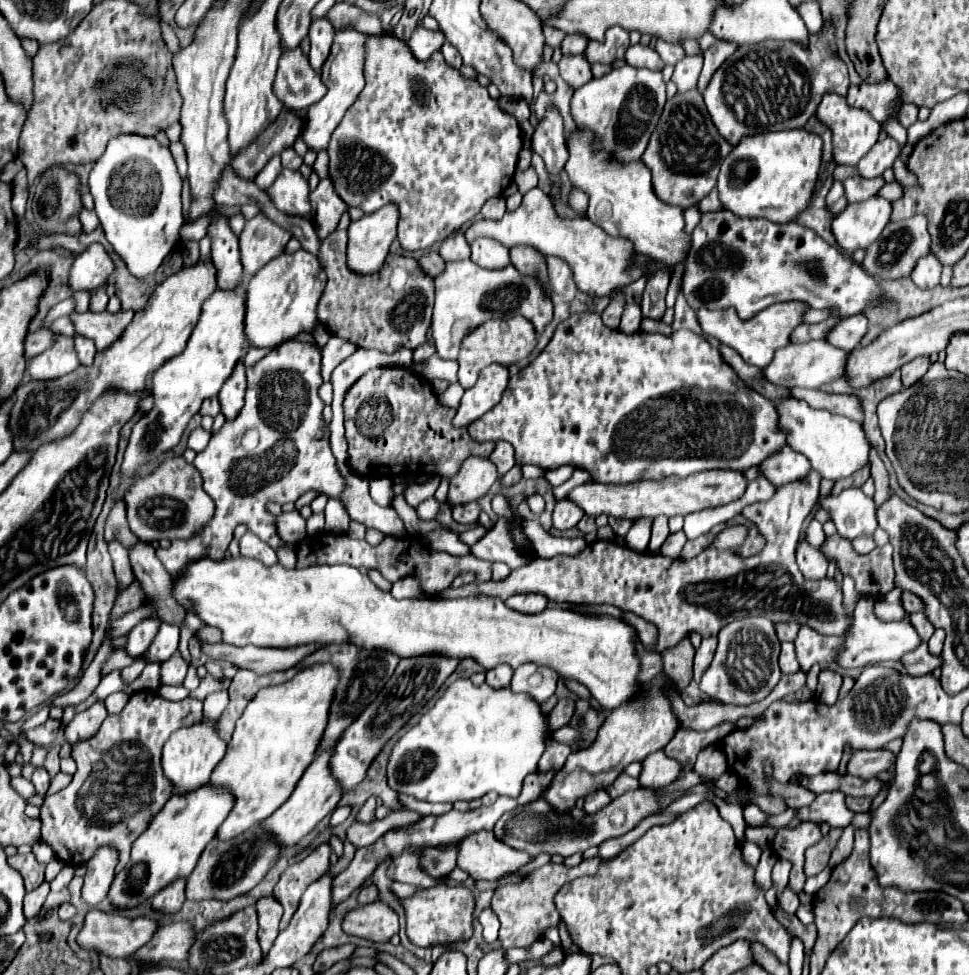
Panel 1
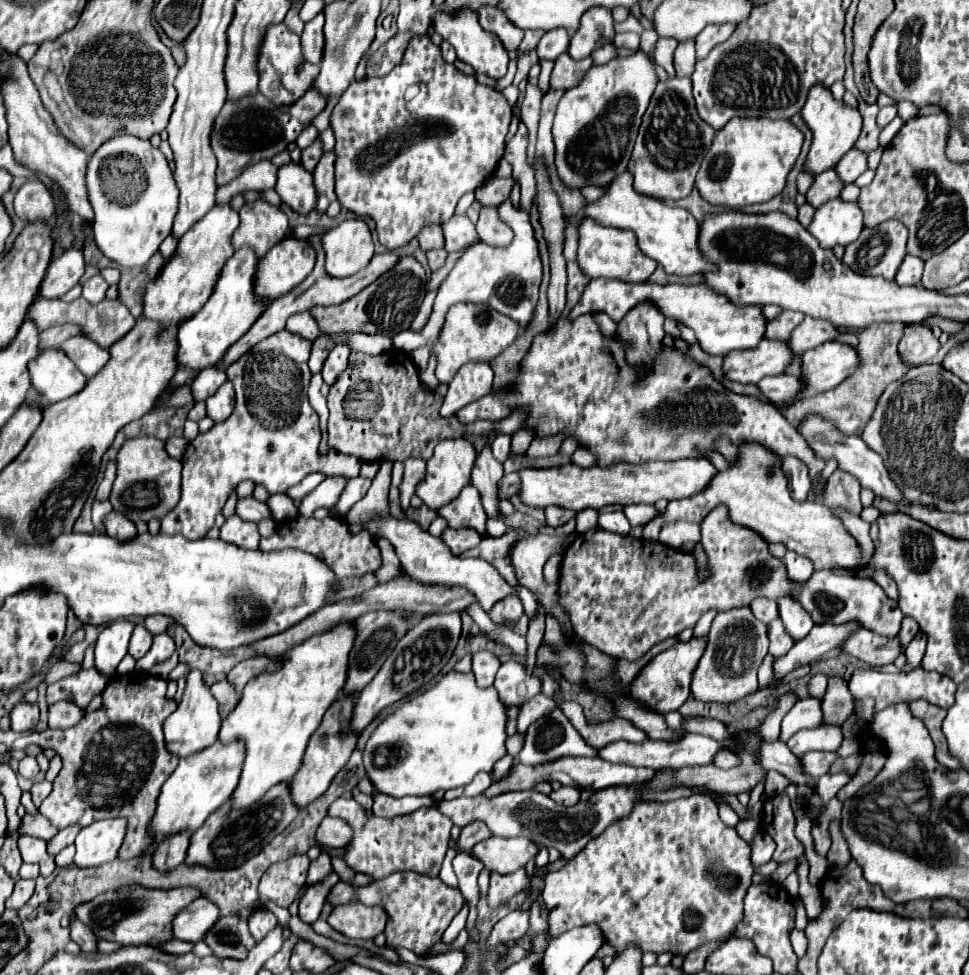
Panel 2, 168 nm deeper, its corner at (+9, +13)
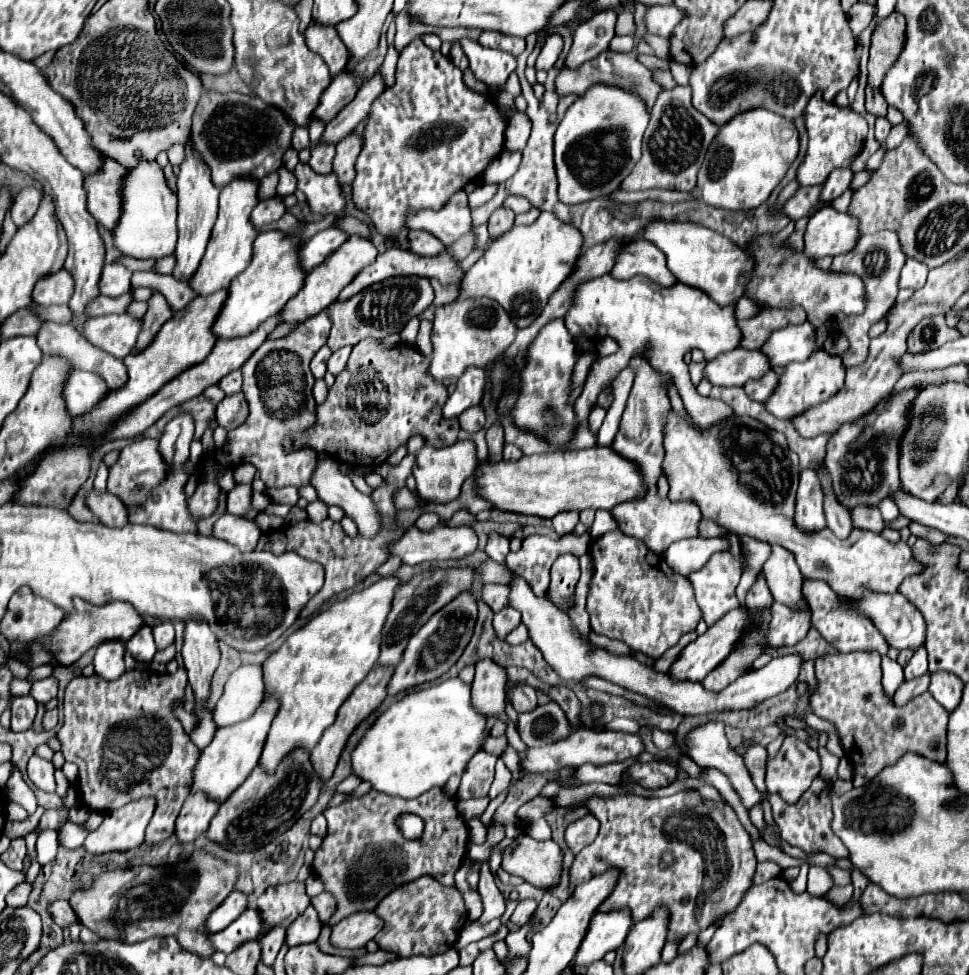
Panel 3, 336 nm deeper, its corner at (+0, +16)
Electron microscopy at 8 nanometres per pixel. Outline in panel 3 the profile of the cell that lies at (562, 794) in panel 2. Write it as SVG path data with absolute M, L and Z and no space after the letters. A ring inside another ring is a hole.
M536 796L536 798L528 800L526 806L522 806L522 808L518 810L516 816L522 818L522 820L538 820L538 818L542 818L542 814L546 814L546 812L550 812L550 810L552 810L550 798Z

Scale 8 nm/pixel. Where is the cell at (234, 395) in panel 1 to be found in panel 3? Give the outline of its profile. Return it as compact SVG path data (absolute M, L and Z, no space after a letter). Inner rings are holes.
M238 392L234 396L226 396L218 406L216 406L216 420L222 428L234 430L244 424L246 420L246 400L244 394Z

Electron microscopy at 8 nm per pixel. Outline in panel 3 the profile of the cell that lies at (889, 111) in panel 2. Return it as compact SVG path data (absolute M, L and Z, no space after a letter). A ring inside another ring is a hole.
M882 118L882 120L876 120L876 126L874 126L874 138L878 140L878 142L884 142L886 140L886 136L888 136L888 132L890 132L890 122L886 120L886 118Z

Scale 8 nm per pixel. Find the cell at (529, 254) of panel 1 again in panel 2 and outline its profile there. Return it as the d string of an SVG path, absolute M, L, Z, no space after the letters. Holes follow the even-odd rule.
M487 205L481 207L479 221L477 221L477 233L483 243L493 245L493 247L507 247L513 241L511 227L507 227L499 219L495 207L487 207Z

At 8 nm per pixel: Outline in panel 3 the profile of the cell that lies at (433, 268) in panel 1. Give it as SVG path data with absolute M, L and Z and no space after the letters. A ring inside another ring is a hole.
M468 232L468 234L462 236L460 240L456 240L456 242L448 248L448 252L452 252L456 260L464 260L474 248L476 248L476 238L474 238L472 232Z

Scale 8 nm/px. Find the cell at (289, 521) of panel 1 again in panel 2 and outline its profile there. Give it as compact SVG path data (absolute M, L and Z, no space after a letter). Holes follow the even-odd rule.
M247 497L247 499L239 499L237 503L237 515L247 519L247 521L253 521L253 523L259 523L261 519L273 519L271 515L271 509L267 507L267 503L261 503L253 497Z

